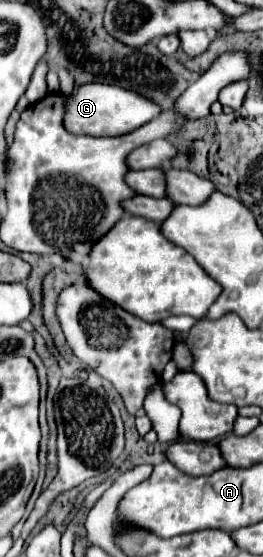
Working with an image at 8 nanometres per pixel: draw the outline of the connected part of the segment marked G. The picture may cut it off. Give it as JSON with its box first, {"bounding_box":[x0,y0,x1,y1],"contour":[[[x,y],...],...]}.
{"bounding_box":[64,84,160,136],"contour":[[[110,84],[76,86],[70,94],[66,94],[66,102],[64,102],[64,126],[70,134],[122,136],[150,122],[158,114],[160,114],[160,108],[148,98]]]}

